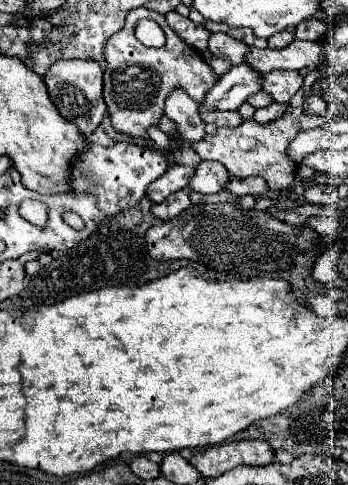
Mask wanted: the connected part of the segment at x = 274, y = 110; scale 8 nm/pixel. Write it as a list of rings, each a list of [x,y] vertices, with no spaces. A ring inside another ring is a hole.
[[[272,103],[272,105],[264,107],[264,109],[258,109],[252,119],[254,119],[256,123],[270,123],[270,121],[282,117],[284,111],[286,111],[286,105],[284,105],[284,103]]]

